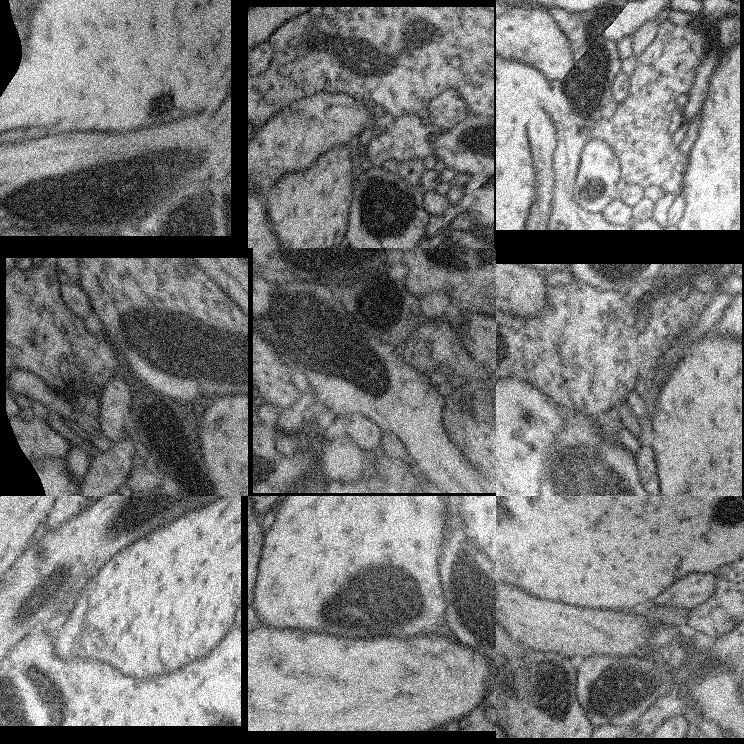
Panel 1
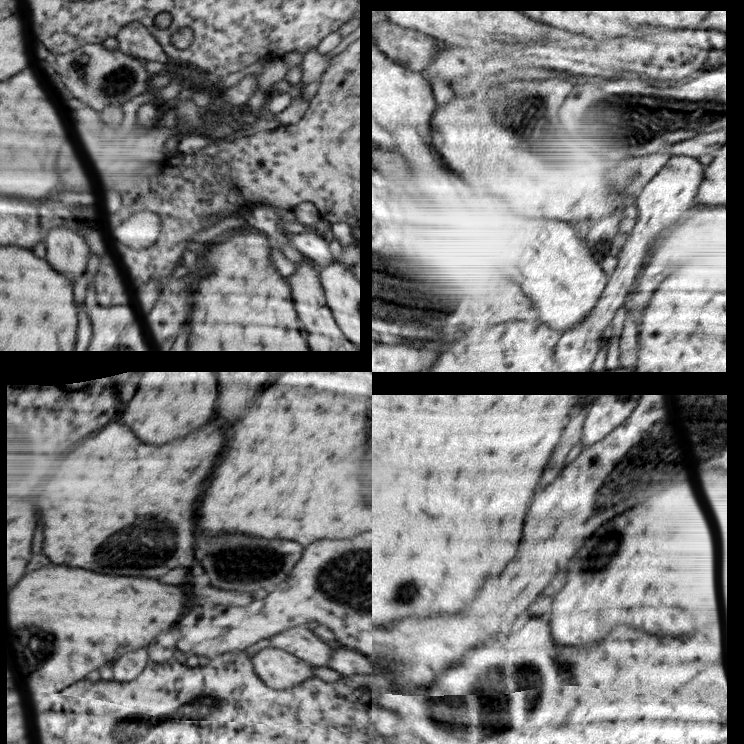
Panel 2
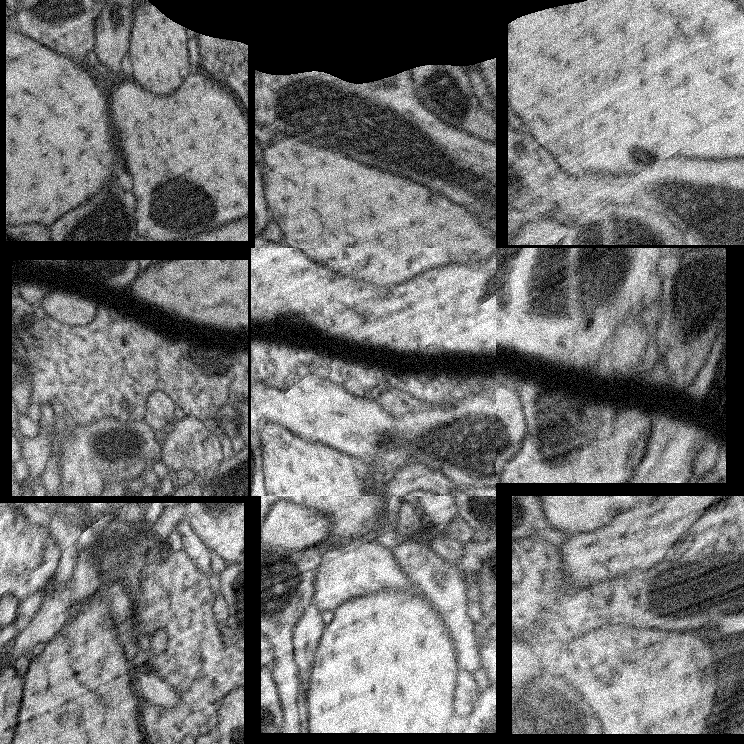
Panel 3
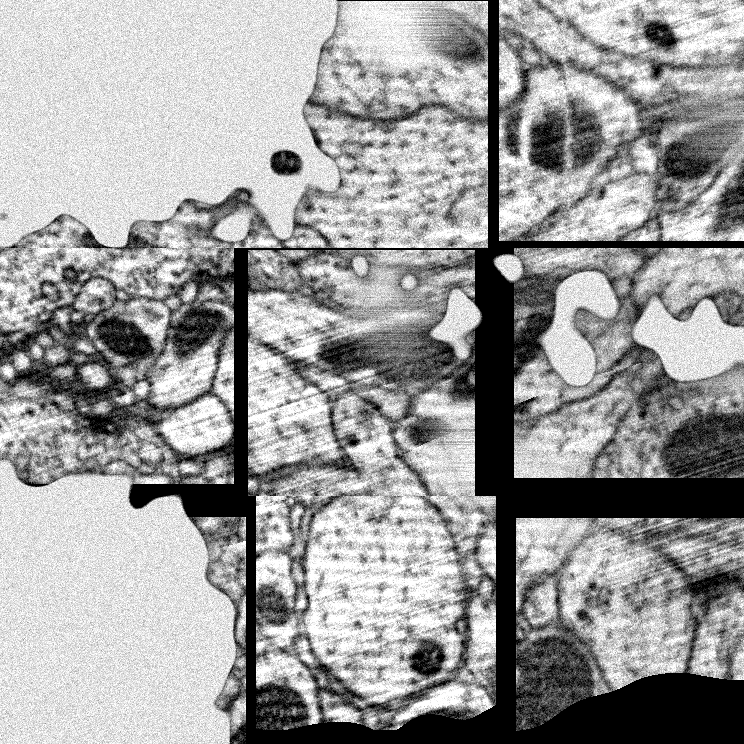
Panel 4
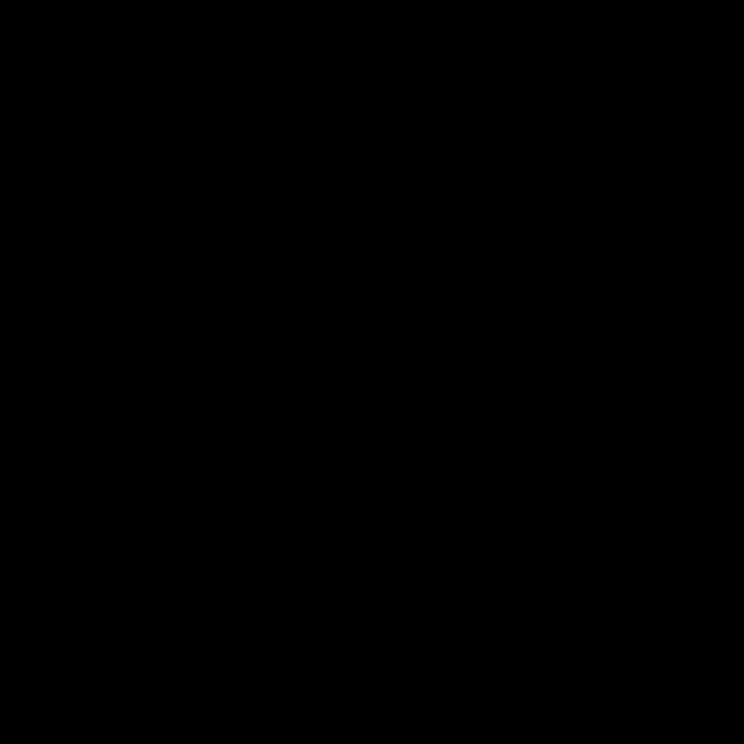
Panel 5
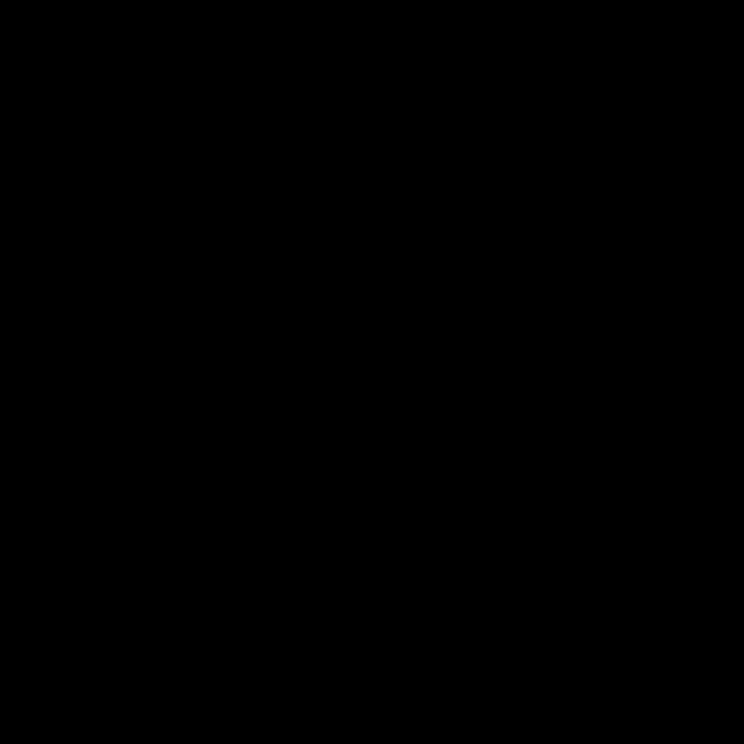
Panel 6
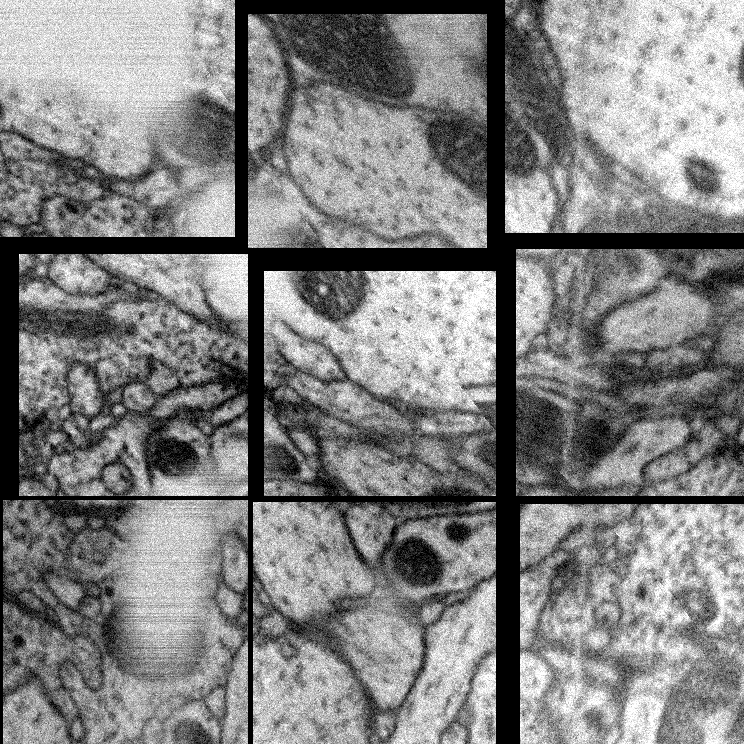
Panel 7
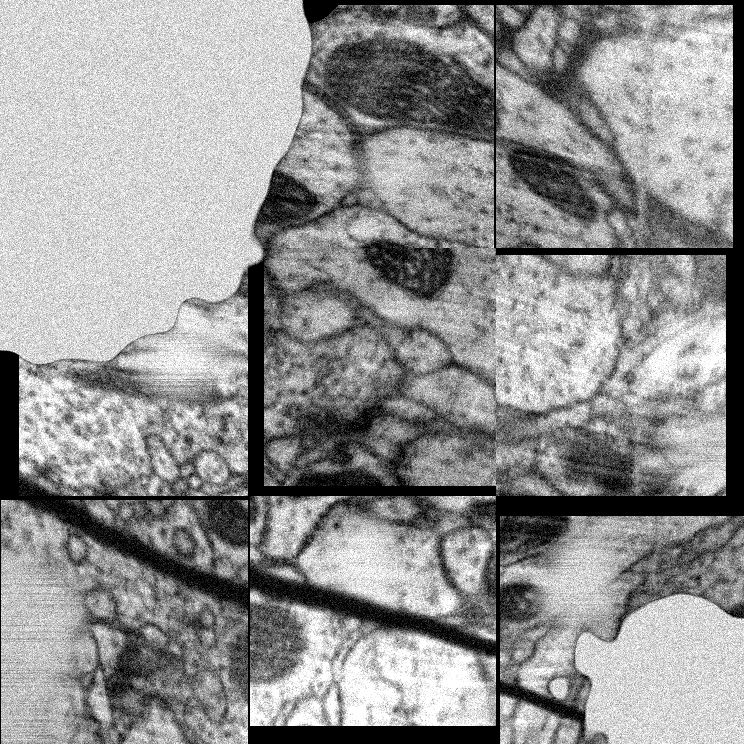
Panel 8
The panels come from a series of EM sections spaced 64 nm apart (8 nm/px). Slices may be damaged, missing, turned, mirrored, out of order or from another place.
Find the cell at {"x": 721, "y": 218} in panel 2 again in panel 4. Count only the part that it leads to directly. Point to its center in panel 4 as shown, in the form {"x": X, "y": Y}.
{"x": 384, "y": 478}

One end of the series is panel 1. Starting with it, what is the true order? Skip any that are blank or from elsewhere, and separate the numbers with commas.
1, 3, 2, 4, 8, 7

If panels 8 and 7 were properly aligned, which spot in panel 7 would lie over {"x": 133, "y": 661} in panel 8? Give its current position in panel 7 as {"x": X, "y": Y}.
{"x": 9, "y": 624}

